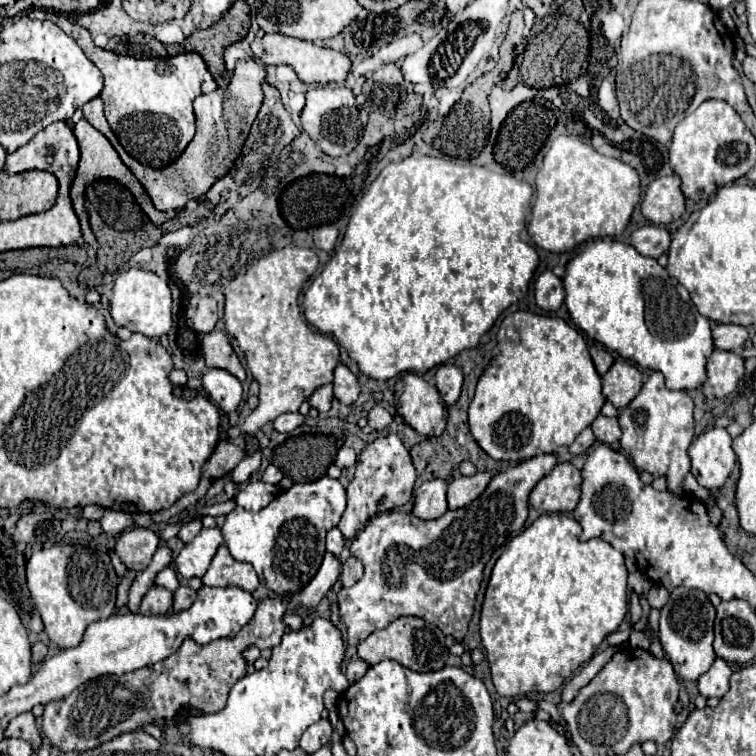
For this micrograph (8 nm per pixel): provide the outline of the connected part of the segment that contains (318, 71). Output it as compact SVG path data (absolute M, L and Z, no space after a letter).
M281 34L257 36L251 42L251 50L261 62L265 62L269 66L277 66L277 64L291 66L295 70L295 74L299 76L299 80L305 82L305 84L343 82L349 68L351 68L351 60L343 52L329 50L329 48L319 48L313 42L305 42L305 40L297 40L297 38L289 38L289 36L281 36Z

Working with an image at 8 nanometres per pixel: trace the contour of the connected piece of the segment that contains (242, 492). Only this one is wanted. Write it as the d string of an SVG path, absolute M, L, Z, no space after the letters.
M251 480L247 484L241 484L233 496L233 500L245 508L245 510L261 510L265 508L275 496L279 494L279 488L277 486L271 486L263 480Z

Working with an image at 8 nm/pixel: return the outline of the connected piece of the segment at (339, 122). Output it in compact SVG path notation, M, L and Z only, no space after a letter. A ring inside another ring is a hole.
M321 86L313 88L307 94L307 104L301 112L301 126L309 134L313 142L321 146L321 150L329 156L347 156L359 142L361 120L359 110L355 106L355 96L345 86Z

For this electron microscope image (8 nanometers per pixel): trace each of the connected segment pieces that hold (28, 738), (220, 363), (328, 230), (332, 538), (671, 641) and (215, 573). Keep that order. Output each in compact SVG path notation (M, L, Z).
M31 712L27 714L19 714L17 718L13 718L5 730L5 738L21 738L25 742L29 742L31 746L39 746L41 744L41 734L35 726L35 718Z
M209 332L201 338L201 350L205 356L205 364L209 368L221 368L227 370L229 374L233 374L235 378L239 378L241 382L245 380L245 370L237 358L237 354L233 352L227 334L225 332Z
M321 226L321 228L317 228L315 234L313 234L315 248L327 250L327 252L333 250L335 248L335 242L337 242L337 236L339 236L339 232L337 232L335 226Z
M333 528L329 534L327 534L327 552L331 552L333 556L339 556L341 550L345 546L345 538L343 534L339 532L339 528Z
M675 588L661 608L661 626L659 626L659 640L665 650L667 660L673 664L675 672L683 680L697 680L715 660L713 652L713 620L715 608L709 602L705 592L693 588Z
M221 546L211 560L209 570L203 576L203 584L207 584L207 586L231 586L231 584L235 584L247 592L253 592L259 586L259 578L255 574L255 570L251 568L251 564L235 562L231 558L231 554L227 552L227 548Z

